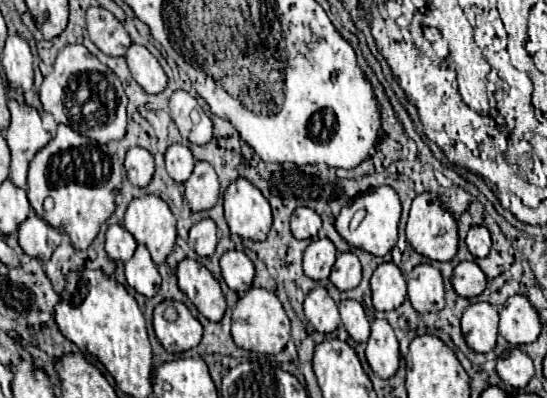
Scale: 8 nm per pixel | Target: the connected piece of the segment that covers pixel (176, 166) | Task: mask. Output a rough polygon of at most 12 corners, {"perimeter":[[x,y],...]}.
{"perimeter":[[188,146],[166,150],[166,170],[174,182],[186,182],[194,168]]}

